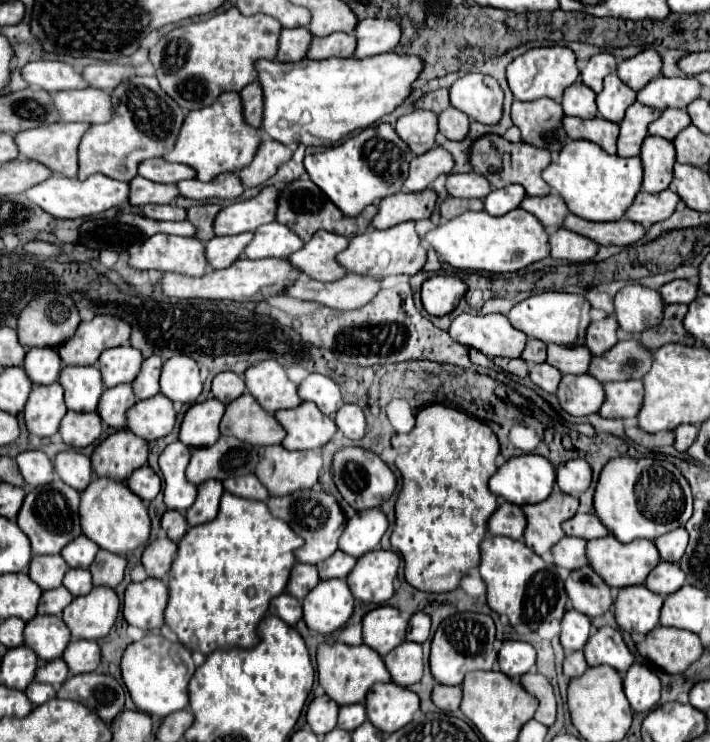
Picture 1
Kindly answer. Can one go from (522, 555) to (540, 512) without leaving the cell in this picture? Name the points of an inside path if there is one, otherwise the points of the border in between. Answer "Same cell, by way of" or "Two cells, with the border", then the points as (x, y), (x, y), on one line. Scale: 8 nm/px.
Two cells, with the border (522, 540), (531, 551), (549, 559)

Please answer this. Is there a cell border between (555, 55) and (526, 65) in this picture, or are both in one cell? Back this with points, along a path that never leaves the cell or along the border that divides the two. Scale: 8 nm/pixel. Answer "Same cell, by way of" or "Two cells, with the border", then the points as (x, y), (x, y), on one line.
Same cell, by way of (529, 62)

